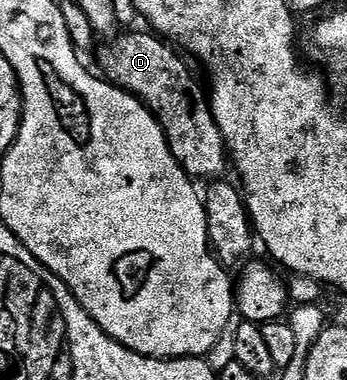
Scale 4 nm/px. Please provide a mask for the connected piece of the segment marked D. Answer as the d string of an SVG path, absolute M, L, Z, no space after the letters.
M147 31L148 33L125 32L116 35L108 43L112 44L104 50L104 73L102 72L102 75L108 81L114 82L118 87L122 88L124 92L131 93L132 96L146 104L147 108L155 115L155 120L161 126L173 158L186 170L188 176L192 178L198 178L198 176L211 176L207 178L222 177L226 173L223 171L229 168L229 153L225 138L221 134L221 126L217 126L217 118L213 118L211 101L204 85L202 88L195 81L194 74L187 69L186 62L182 60L184 57L166 39L160 38L150 31Z

